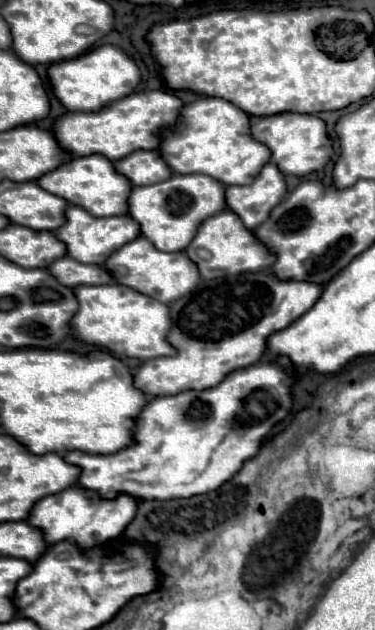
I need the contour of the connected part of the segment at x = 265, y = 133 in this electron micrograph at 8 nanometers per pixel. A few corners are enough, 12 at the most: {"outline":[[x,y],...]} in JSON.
{"outline":[[274,114],[252,138],[288,176],[322,170],[332,154],[326,124],[310,114]]}

